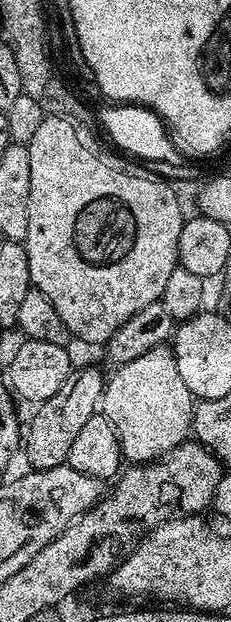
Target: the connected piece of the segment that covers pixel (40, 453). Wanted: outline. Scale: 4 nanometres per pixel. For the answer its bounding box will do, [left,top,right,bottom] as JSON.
[24,367,104,471]

